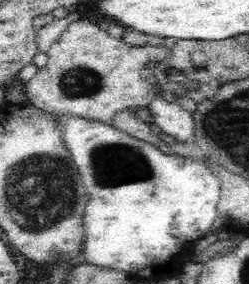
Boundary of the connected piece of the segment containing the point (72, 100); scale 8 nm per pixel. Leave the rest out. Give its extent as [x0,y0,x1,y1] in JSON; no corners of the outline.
[25,21,171,125]

